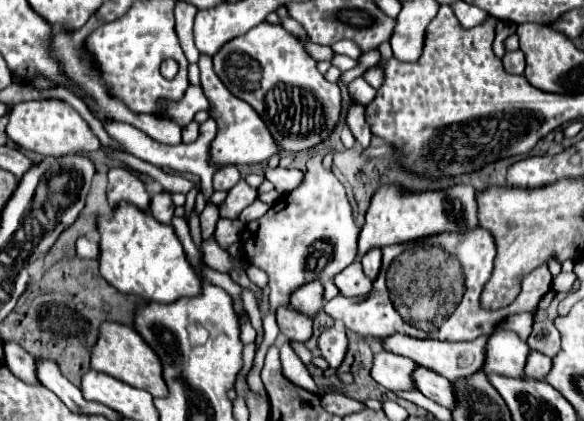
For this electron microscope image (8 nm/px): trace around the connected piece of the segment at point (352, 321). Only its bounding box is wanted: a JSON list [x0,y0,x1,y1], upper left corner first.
[324,244,426,339]

